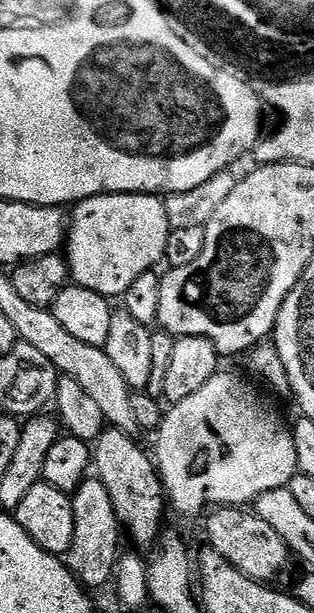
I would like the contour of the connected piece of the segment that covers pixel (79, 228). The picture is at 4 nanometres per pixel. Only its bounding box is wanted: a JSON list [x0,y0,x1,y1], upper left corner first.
[66,193,168,299]

